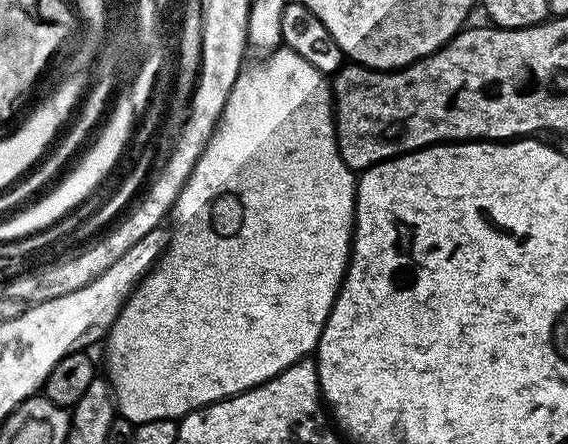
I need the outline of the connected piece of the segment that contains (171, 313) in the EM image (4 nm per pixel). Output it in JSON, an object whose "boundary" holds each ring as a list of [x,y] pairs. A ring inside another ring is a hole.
{"boundary":[[[284,46],[258,60],[261,61],[254,68],[246,67],[239,74],[227,98],[227,106],[221,111],[217,129],[209,139],[199,162],[195,162],[195,170],[191,170],[191,178],[187,178],[179,194],[177,205],[171,213],[171,235],[165,252],[157,261],[156,268],[152,268],[129,295],[128,302],[123,306],[107,337],[107,379],[113,386],[120,419],[130,420],[134,426],[156,420],[177,420],[189,412],[226,400],[228,396],[237,396],[240,392],[251,390],[275,378],[296,360],[306,359],[316,349],[317,339],[323,334],[323,326],[331,314],[341,282],[345,279],[353,242],[357,180],[354,169],[346,166],[337,149],[337,125],[330,81],[326,73],[315,70],[311,62],[299,58],[295,50]]]}

